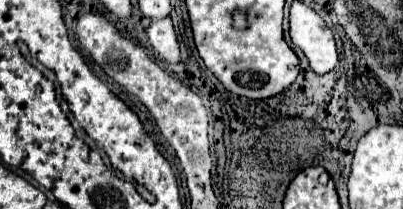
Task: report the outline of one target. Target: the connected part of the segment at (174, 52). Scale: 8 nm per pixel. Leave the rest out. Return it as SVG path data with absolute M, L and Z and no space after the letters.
M170 17L152 21L148 27L148 39L150 39L154 51L164 61L168 61L168 63L180 61L180 49L178 49L178 41L176 41L176 33L174 33Z

